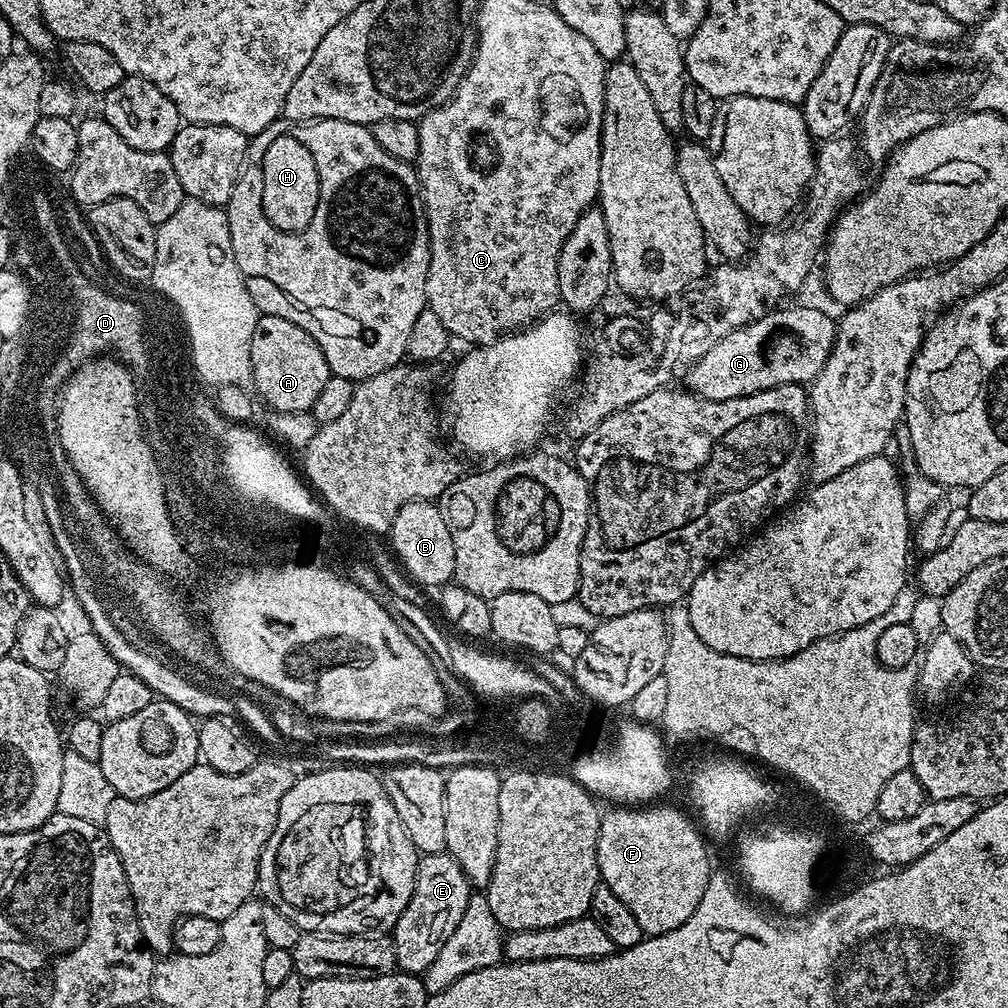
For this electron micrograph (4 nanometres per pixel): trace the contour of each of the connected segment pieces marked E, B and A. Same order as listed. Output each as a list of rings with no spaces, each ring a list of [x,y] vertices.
[[[447,851],[429,852],[419,857],[414,894],[390,933],[399,971],[423,974],[430,962],[438,958],[442,946],[446,946],[446,938],[454,934],[466,911],[469,895],[470,885],[466,874]]]
[[[412,500],[394,518],[390,529],[391,551],[402,565],[403,571],[416,584],[425,589],[439,589],[455,577],[454,538],[446,526],[446,518],[440,512],[439,503],[430,500]]]
[[[261,315],[257,319],[254,338],[250,342],[250,362],[251,383],[256,384],[261,398],[277,413],[311,410],[330,375],[318,342],[314,342],[306,330],[294,326],[294,322],[286,322],[286,318],[277,316]]]

